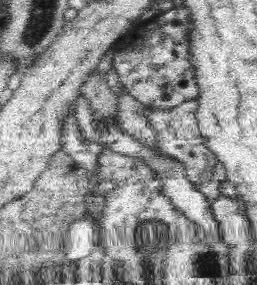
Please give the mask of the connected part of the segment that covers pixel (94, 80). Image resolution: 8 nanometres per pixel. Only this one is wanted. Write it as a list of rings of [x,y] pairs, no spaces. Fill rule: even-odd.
[[[96,68],[90,70],[90,76],[80,86],[81,96],[90,101],[92,113],[97,118],[116,119],[117,97],[108,86],[107,78]]]

